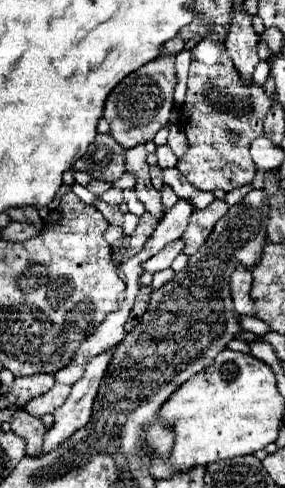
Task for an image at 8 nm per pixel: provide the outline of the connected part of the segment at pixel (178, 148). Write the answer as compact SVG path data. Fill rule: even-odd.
M171 125L171 127L169 127L167 144L172 146L172 150L174 150L176 156L180 156L180 154L186 152L186 134L180 130L180 126Z

